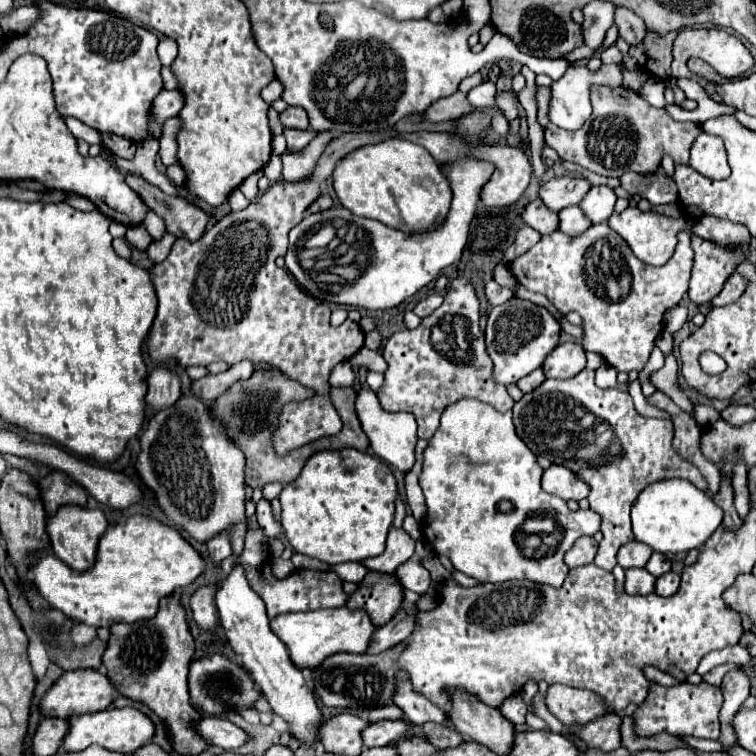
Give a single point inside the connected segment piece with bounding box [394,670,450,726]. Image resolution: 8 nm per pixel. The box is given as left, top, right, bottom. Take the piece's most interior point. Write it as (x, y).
(419, 710)

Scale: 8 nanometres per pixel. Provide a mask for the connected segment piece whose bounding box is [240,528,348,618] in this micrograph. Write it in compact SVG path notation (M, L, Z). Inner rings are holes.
M250 528L246 532L244 552L240 556L240 564L246 570L246 578L250 586L260 594L266 604L268 618L274 618L282 612L308 612L318 608L338 608L346 604L346 594L342 592L342 580L332 572L318 572L318 570L296 570L284 580L276 580L270 572L268 560L268 540L260 528Z

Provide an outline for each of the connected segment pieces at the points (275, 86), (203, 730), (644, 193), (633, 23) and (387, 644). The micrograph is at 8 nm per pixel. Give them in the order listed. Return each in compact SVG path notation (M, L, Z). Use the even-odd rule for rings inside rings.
M274 78L274 80L262 90L262 98L264 98L264 102L266 102L266 104L272 104L274 100L278 100L278 98L282 96L282 90L284 90L282 84Z
M202 716L192 726L194 726L194 730L198 734L202 734L202 738L206 742L210 742L214 746L220 746L224 750L236 750L236 748L240 748L248 740L244 730L240 730L236 724L232 724L226 718Z
M626 172L620 180L626 192L646 198L650 204L678 202L678 190L674 186L674 180L662 172L654 172L654 174Z
M616 8L616 14L614 14L614 22L620 30L620 36L630 44L640 44L644 34L646 34L646 26L642 22L642 18L638 18L638 14L634 14L632 10L628 8Z
M412 606L410 610L400 610L388 624L376 628L374 642L370 642L370 650L364 654L380 654L406 640L416 626L416 614L418 614L416 606Z

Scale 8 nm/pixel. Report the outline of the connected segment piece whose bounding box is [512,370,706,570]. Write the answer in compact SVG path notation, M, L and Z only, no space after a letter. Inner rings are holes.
M582 370L570 380L544 380L536 390L524 394L512 412L518 436L536 456L568 466L592 488L588 502L600 514L600 532L604 534L594 562L604 570L612 570L618 548L634 540L630 506L648 484L666 478L684 478L698 490L706 490L700 470L672 448L672 422L640 416L628 392L598 388L592 370ZM590 414L598 420L590 420ZM616 440L620 446L614 446Z

